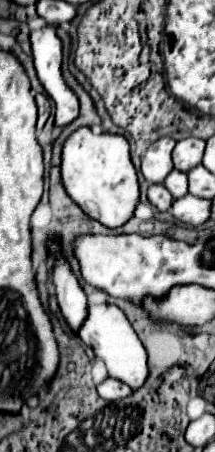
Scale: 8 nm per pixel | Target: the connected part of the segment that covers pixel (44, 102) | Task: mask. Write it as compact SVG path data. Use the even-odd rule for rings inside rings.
M36 94L36 104L38 104L38 130L42 130L50 116L50 100L44 94Z

